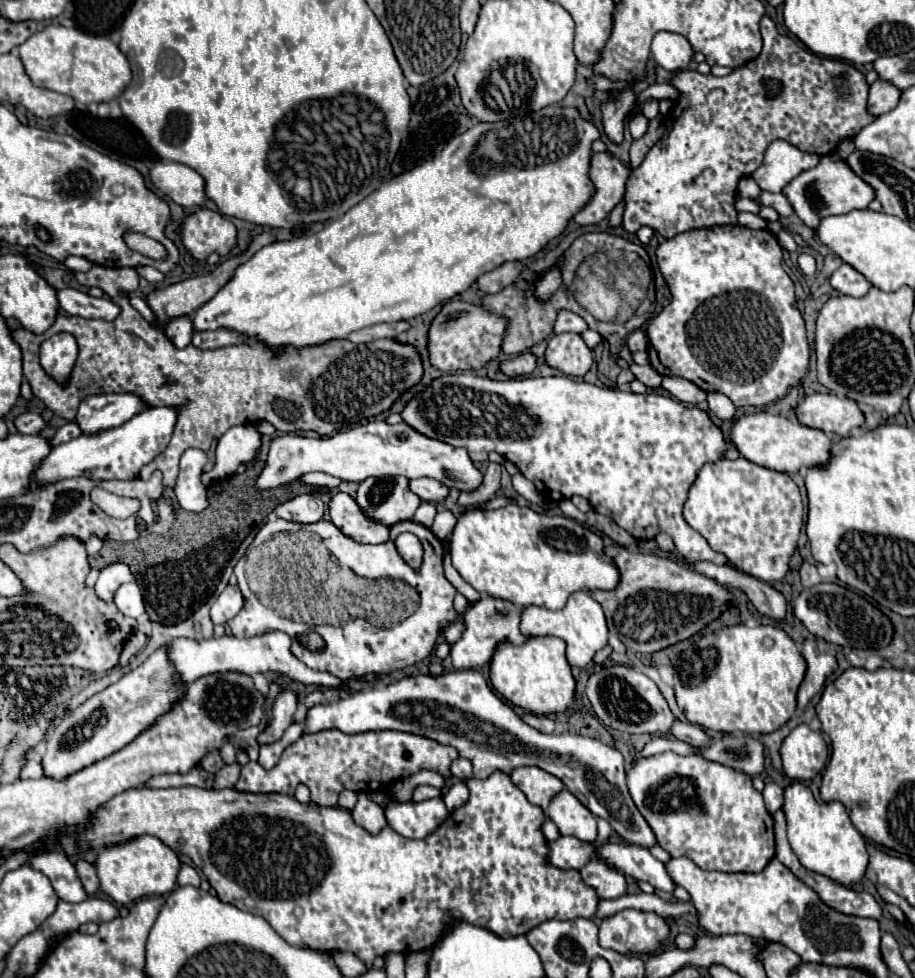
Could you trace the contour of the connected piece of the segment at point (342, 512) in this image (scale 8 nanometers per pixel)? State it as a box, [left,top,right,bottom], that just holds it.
[329,493,391,545]

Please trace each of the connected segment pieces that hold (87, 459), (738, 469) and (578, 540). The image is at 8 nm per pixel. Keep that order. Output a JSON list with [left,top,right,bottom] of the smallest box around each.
[[33,407,177,485],[683,457,803,581],[451,505,621,609]]

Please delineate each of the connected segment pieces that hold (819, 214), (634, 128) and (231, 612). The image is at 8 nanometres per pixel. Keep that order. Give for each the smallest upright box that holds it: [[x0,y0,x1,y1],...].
[[783,155,877,229],[629,115,649,139],[211,585,243,623]]

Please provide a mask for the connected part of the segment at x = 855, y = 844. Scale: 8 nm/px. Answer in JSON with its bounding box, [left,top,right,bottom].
[783,783,869,887]

